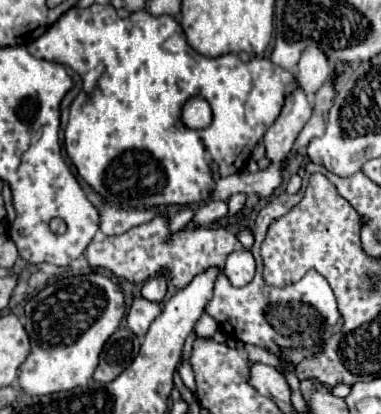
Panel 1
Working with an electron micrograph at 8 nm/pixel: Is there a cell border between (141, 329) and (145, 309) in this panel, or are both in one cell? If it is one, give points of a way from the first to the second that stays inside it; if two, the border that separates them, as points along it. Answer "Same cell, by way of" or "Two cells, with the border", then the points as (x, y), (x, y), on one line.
Same cell, by way of (144, 327)

